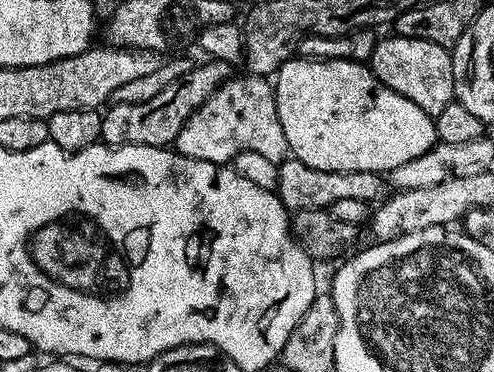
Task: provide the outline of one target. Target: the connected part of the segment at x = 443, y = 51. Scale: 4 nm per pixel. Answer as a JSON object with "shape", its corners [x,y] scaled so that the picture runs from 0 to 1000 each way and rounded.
{"shape":[[[798,89],[785,94],[785,105],[769,102],[761,113],[747,161],[751,191],[775,226],[812,250],[812,261],[828,261],[836,282],[860,293],[874,315],[889,309],[901,282],[923,274],[917,164],[907,129],[877,121],[877,110],[844,110]]]}

